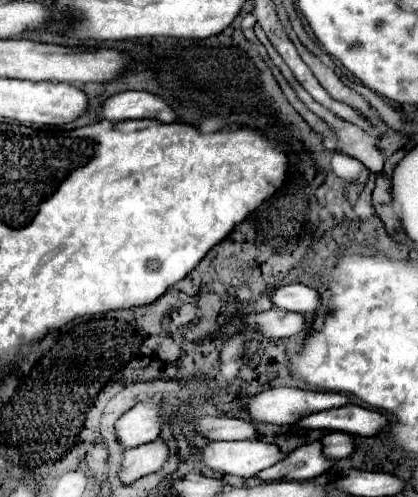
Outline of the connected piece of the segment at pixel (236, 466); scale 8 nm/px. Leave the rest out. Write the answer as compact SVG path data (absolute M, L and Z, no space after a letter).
M242 440L242 442L210 442L204 448L204 464L222 474L236 474L242 478L252 478L260 470L270 468L278 460L284 460L288 452L280 450L276 444L262 440Z

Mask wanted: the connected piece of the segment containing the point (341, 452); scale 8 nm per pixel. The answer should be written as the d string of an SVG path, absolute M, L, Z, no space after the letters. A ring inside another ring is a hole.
M330 432L322 438L322 444L326 448L326 456L340 460L340 458L348 458L354 454L356 450L356 442L352 434L346 432Z

